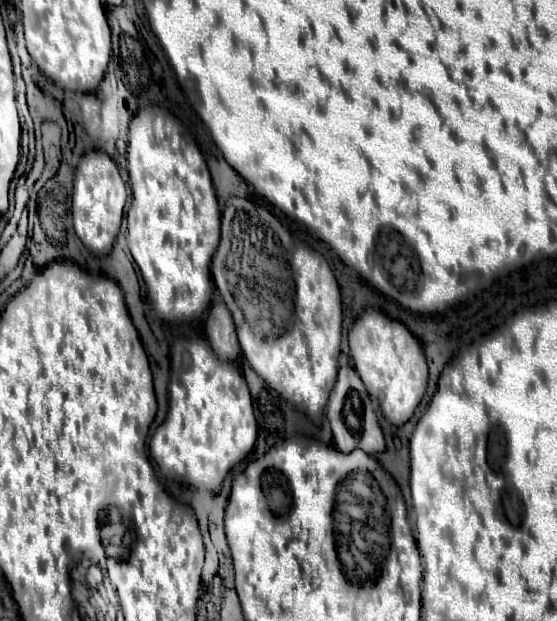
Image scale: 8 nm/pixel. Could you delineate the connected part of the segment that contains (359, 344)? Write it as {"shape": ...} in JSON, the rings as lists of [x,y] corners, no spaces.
{"shape":[[[366,308],[350,328],[350,358],[366,390],[380,402],[388,422],[402,426],[420,404],[428,384],[428,364],[416,336],[398,320],[376,308]]]}

